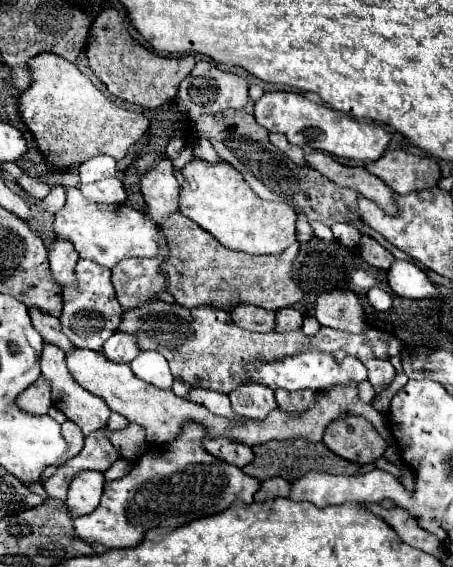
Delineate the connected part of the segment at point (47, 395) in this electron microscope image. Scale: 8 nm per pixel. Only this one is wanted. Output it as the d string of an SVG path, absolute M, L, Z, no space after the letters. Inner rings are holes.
M42 376L16 398L16 406L20 410L30 412L30 414L36 414L36 416L46 414L52 404L51 386Z

